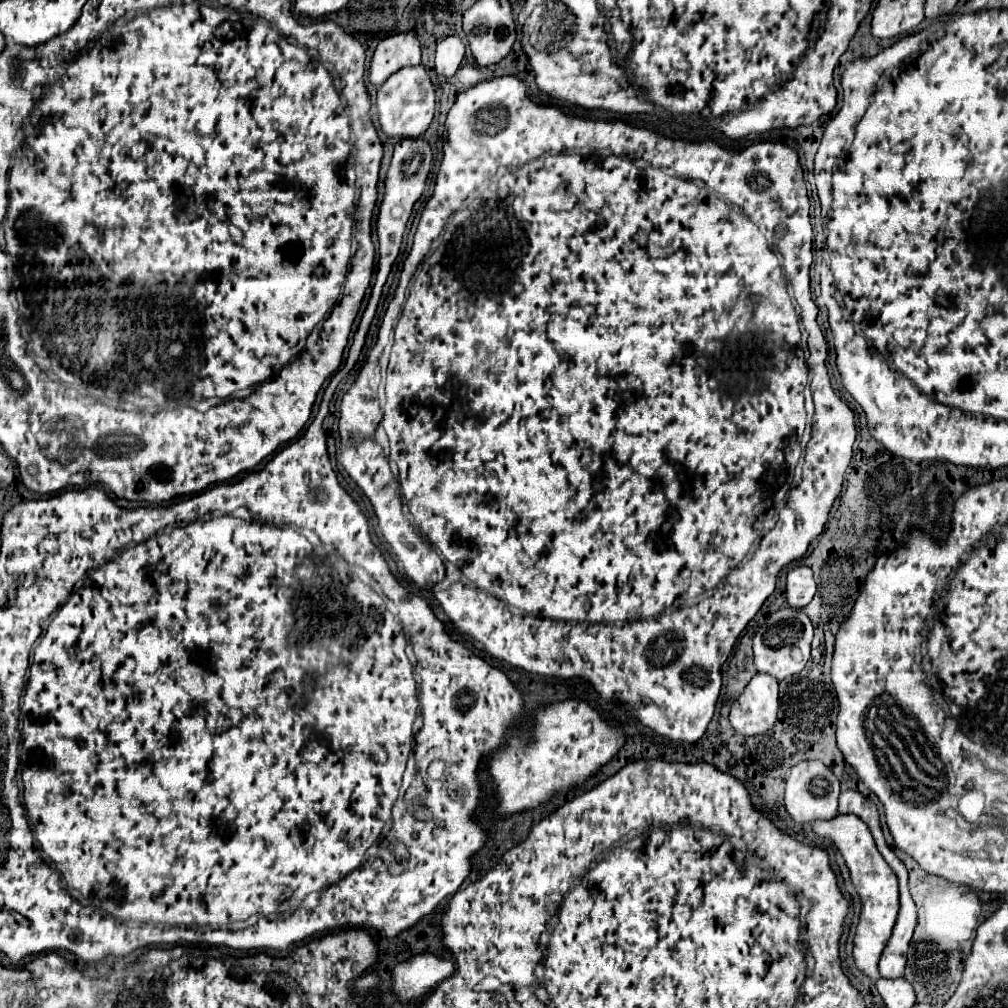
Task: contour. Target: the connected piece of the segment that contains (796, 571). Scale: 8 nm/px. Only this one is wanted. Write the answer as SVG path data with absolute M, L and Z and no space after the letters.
M794 567L788 573L788 585L786 585L786 597L788 605L792 609L802 609L806 607L816 593L816 583L812 577L810 567Z

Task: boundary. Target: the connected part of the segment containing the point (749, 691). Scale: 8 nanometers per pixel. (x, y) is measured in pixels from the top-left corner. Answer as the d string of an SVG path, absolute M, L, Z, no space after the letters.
M756 673L752 677L752 681L746 685L744 693L732 703L730 723L732 723L734 731L740 735L746 735L746 737L762 735L774 727L778 705L780 705L780 701L778 701L778 679L774 679L768 673Z

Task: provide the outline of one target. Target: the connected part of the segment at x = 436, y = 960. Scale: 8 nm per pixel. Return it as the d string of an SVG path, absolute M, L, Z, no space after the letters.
M422 953L406 963L400 963L392 971L392 989L398 1001L410 1001L424 995L442 979L454 973L454 965L448 959L432 953Z

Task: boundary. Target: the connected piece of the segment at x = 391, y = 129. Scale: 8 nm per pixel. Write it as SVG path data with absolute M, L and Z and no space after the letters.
M408 65L402 67L394 77L386 79L378 87L378 97L376 97L376 107L380 113L380 125L382 131L390 137L418 137L422 135L434 117L436 109L436 93L432 79L428 75L428 69L424 65Z

